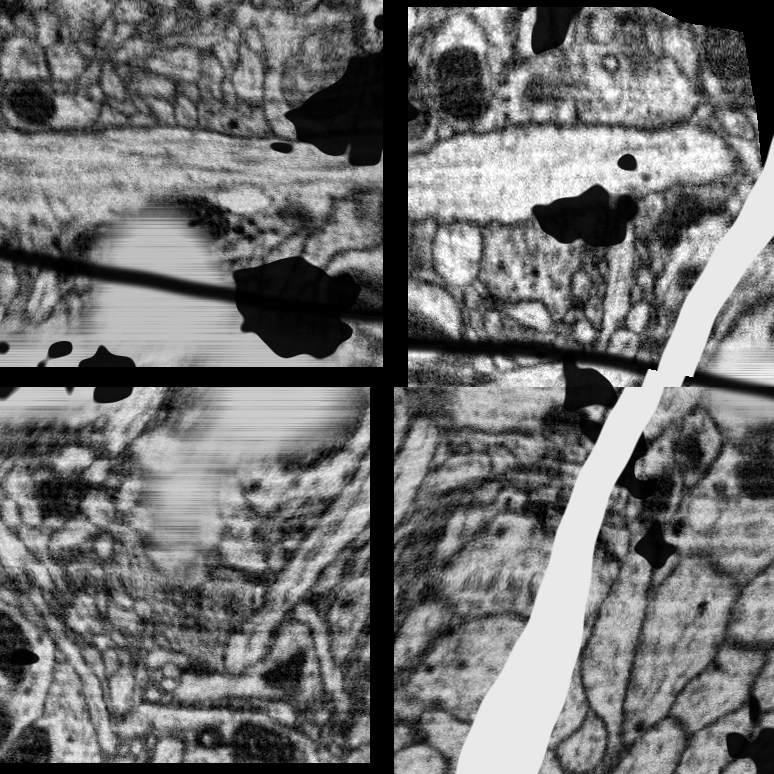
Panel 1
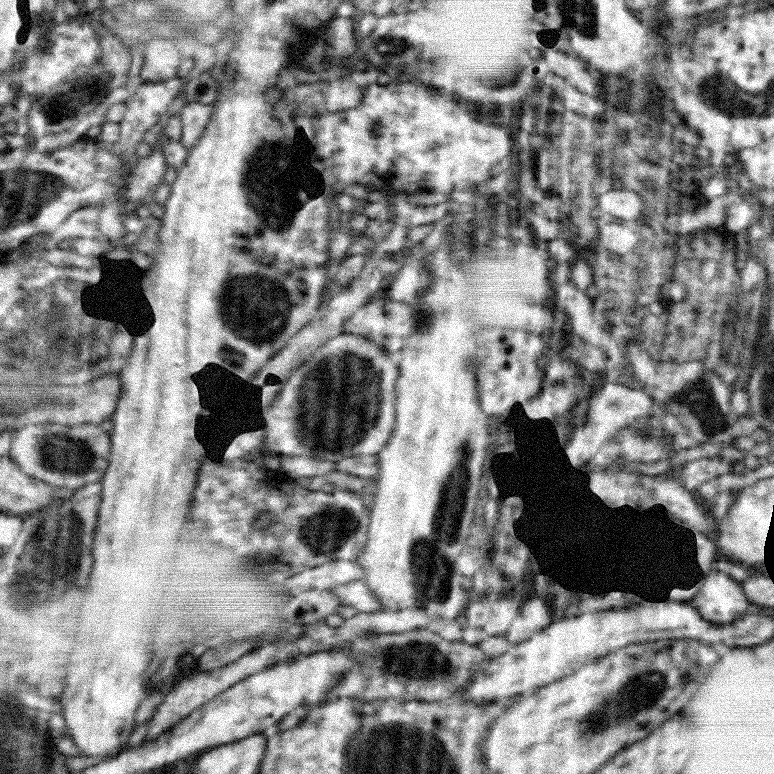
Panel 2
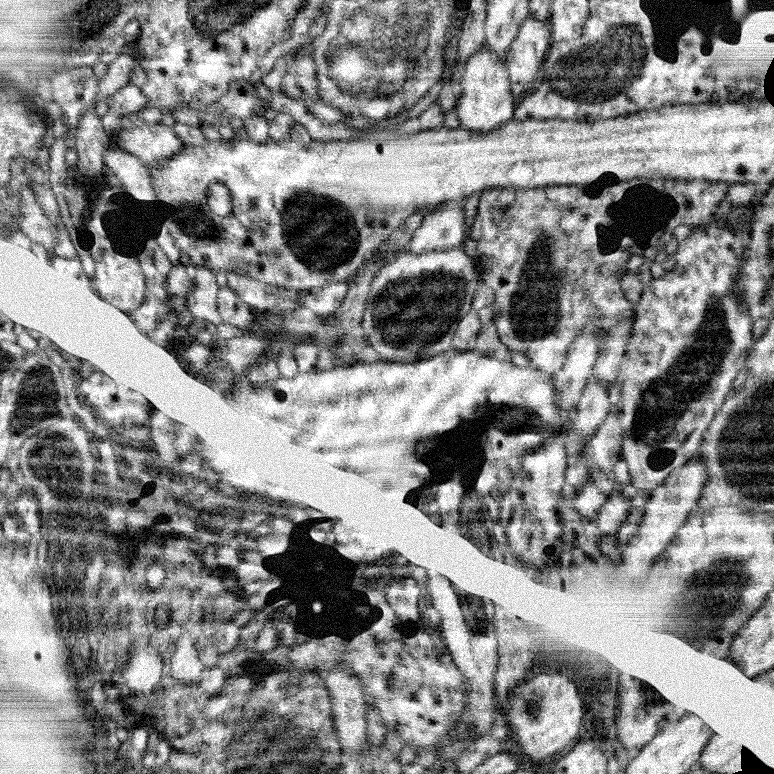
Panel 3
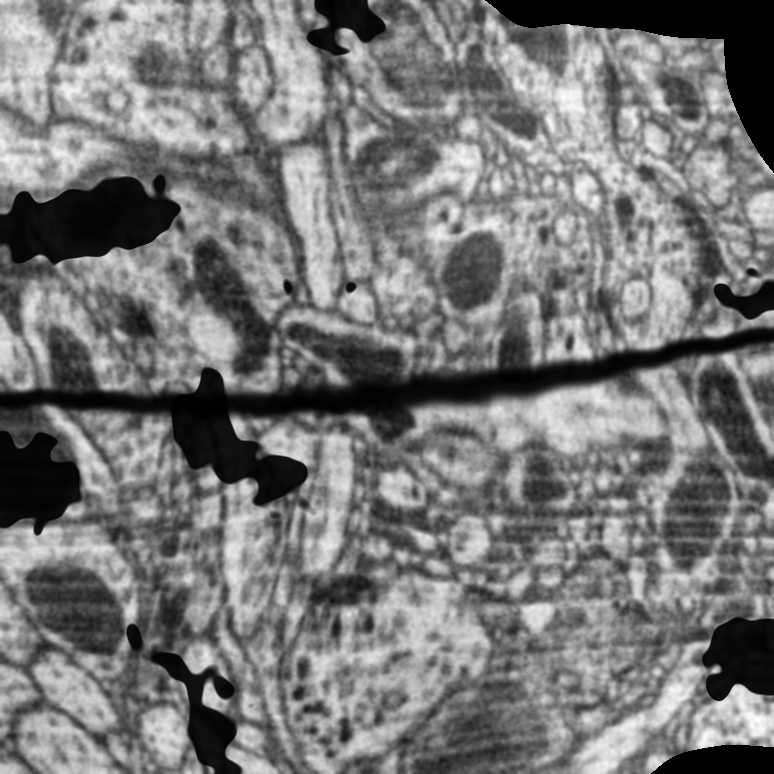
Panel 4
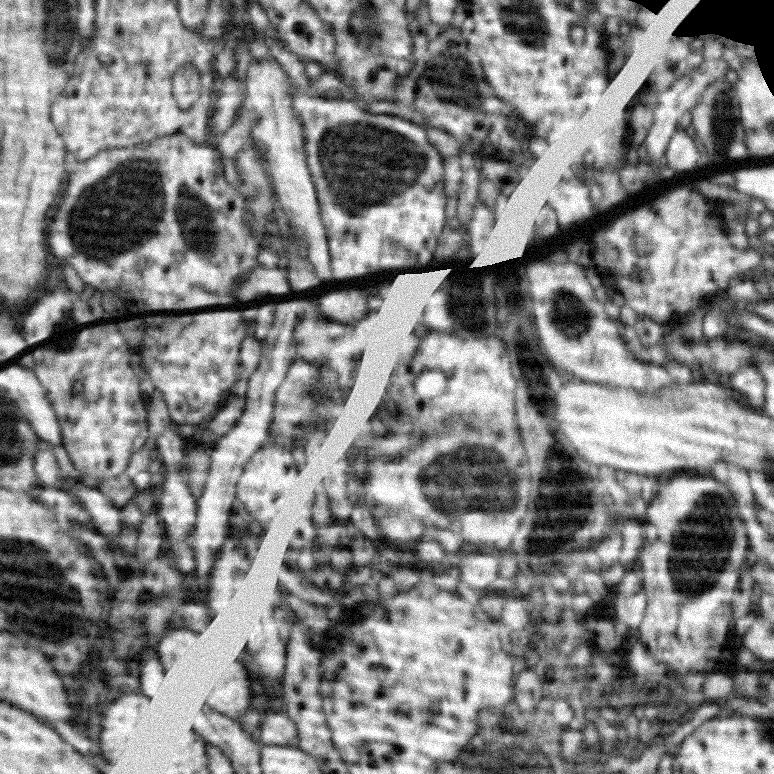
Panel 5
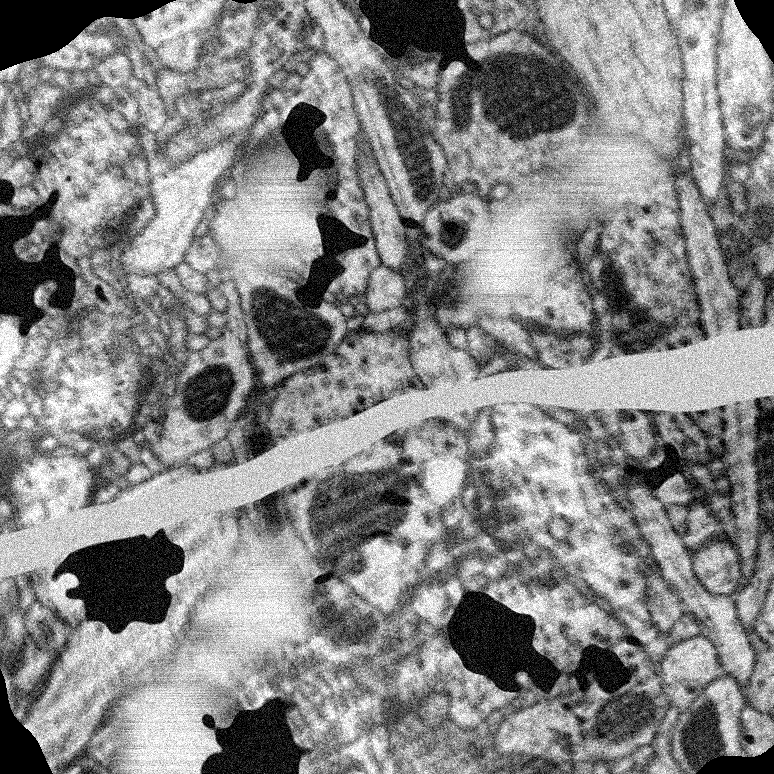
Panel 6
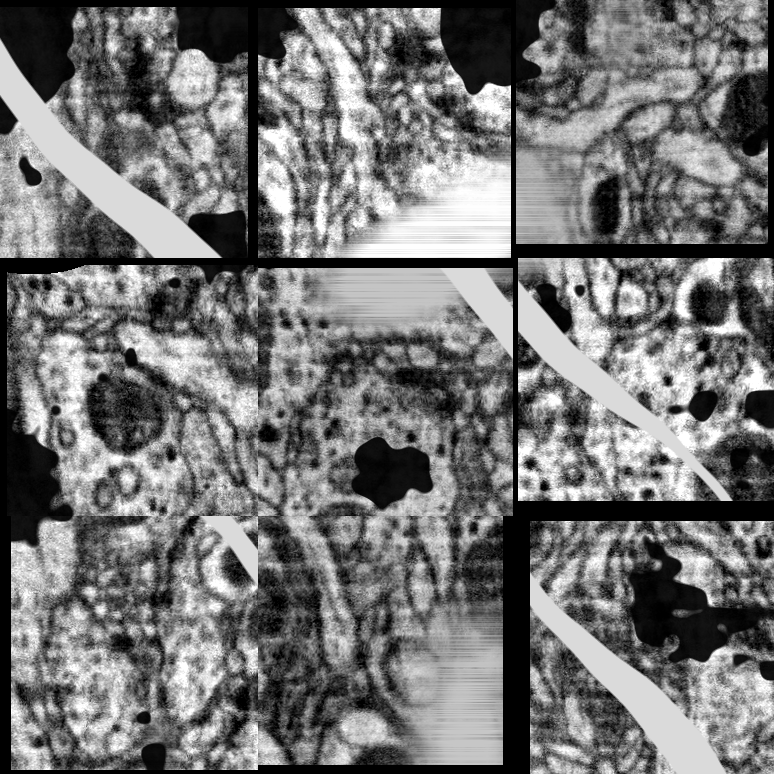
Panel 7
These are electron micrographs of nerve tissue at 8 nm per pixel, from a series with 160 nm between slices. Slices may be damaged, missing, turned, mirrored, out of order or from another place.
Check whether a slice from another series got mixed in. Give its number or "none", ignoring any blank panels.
none

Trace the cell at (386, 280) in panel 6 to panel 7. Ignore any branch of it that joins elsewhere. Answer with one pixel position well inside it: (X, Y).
(631, 299)

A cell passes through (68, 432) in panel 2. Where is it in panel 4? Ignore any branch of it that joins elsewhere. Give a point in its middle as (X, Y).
(304, 168)

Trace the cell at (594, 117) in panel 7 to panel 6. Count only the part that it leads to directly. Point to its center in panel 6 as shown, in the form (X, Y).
(183, 194)

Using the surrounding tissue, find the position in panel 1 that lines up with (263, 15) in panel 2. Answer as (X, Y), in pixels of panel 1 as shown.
(15, 191)

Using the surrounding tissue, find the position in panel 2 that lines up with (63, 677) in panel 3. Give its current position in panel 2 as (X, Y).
(667, 104)

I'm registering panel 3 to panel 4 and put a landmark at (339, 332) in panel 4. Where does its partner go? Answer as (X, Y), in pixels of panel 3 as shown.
(448, 280)

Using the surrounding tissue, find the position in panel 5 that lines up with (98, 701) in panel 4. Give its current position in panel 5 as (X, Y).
(78, 710)

